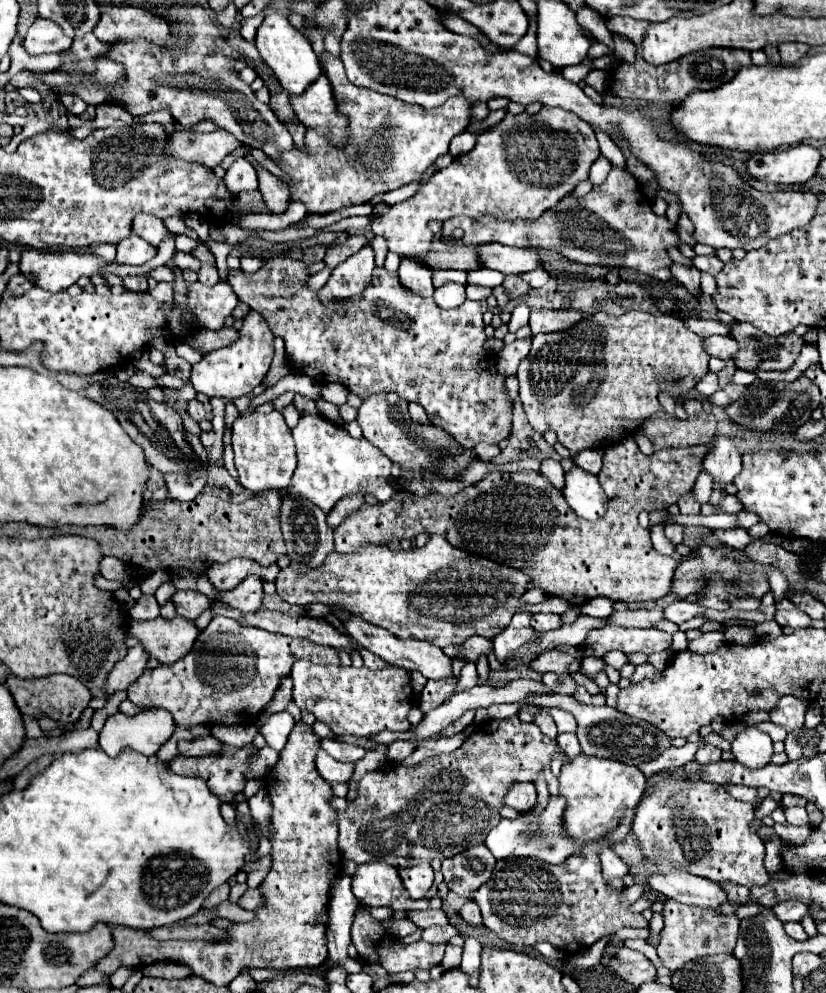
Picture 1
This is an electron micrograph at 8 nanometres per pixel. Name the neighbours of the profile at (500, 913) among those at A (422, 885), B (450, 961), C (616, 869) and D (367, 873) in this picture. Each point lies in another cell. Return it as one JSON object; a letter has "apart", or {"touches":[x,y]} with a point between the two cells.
{"A":"apart","B":"apart","C":{"touches":[600,866]},"D":"apart"}

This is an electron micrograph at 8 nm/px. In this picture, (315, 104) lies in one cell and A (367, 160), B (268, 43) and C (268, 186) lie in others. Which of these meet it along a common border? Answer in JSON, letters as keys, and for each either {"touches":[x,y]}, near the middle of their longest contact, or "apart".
{"A":{"touches":[338,112]},"B":{"touches":[307,87]},"C":"apart"}

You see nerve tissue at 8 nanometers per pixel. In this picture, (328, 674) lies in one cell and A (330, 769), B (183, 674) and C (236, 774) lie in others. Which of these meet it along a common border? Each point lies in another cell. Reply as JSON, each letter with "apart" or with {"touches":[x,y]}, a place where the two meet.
{"A":"apart","B":{"touches":[313,663]},"C":"apart"}

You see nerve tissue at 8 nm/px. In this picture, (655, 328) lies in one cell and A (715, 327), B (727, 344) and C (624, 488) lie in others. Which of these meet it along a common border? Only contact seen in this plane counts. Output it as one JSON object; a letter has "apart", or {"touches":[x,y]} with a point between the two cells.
{"A":{"touches":[692,331]},"B":{"touches":[704,348]},"C":{"touches":[617,441]}}

